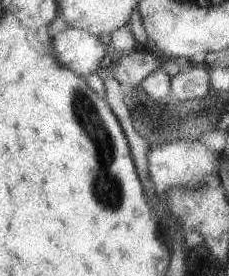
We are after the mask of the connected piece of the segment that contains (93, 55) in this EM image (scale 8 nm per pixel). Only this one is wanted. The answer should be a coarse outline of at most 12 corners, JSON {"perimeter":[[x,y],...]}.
{"perimeter":[[71,27],[52,48],[61,65],[84,78],[108,57],[97,34]]}

